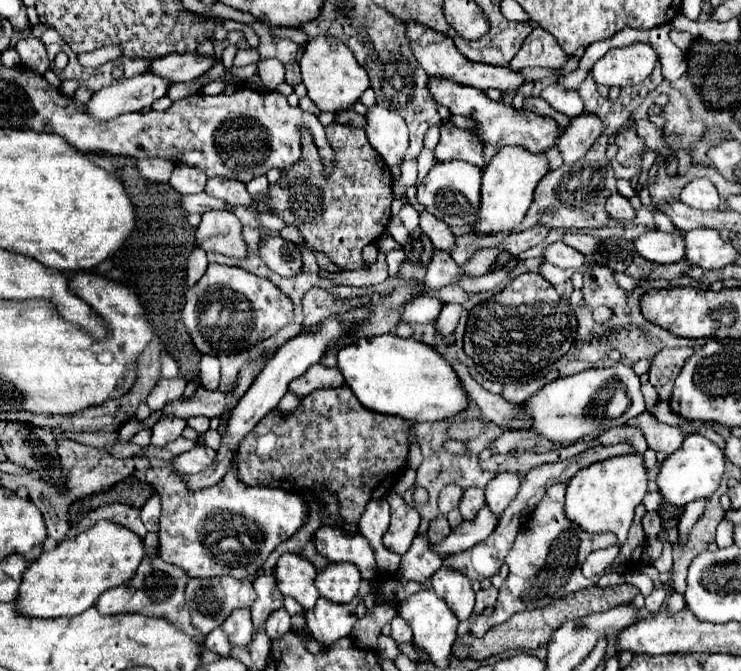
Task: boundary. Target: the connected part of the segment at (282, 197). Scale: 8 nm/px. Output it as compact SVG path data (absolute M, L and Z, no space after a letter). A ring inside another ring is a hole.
M330 123L326 127L326 139L336 155L330 171L322 167L316 145L304 143L302 157L296 161L296 165L284 169L278 183L272 183L268 193L256 195L254 201L270 207L270 211L286 225L294 225L306 243L322 251L338 269L366 269L362 249L374 243L386 231L392 217L392 173L368 145L364 129Z

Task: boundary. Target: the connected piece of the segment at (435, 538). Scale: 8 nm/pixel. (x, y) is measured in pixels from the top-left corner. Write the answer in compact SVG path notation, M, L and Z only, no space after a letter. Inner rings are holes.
M438 517L436 521L430 523L430 529L428 529L428 539L436 545L436 543L442 543L448 535L450 535L452 527L448 525L448 521L444 517Z

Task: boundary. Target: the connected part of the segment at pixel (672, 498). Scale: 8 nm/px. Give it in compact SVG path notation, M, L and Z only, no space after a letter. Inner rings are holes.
M690 435L680 447L680 451L666 457L666 461L662 463L662 469L658 475L658 489L668 503L684 507L694 499L710 497L718 489L722 473L724 473L722 449L702 435Z

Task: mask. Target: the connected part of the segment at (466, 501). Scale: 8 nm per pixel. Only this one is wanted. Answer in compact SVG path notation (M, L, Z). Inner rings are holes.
M470 487L464 491L464 497L460 501L460 513L466 521L470 521L472 517L476 517L476 513L480 511L482 505L484 505L484 489Z

